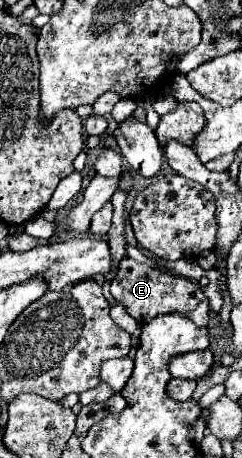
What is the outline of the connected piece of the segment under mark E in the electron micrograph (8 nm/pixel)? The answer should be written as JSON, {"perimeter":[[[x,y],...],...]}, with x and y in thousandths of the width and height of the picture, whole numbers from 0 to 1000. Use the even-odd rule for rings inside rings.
{"perimeter":[[[525,561],[500,566],[492,592],[483,592],[475,609],[459,614],[459,644],[492,662],[508,662],[525,670],[525,683],[574,705],[607,705],[632,692],[649,692],[665,683],[707,683],[707,679],[756,683],[764,692],[798,697],[814,710],[855,710],[855,701],[864,701],[864,657],[839,644],[822,618],[806,618],[773,605],[657,592],[607,574],[566,574]]]}

